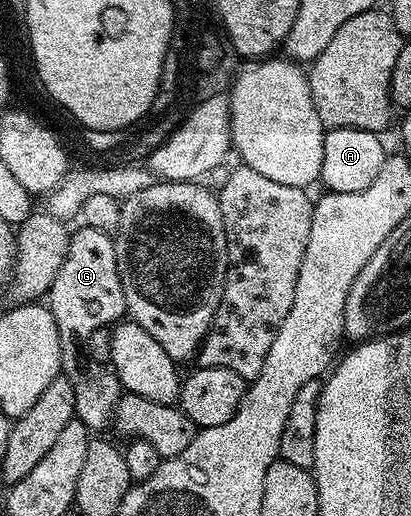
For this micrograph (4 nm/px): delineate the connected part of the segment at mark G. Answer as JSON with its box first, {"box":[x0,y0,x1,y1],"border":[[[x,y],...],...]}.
{"box":[49,226,127,430],"border":[[[82,226],[76,227],[70,233],[71,241],[67,247],[67,253],[65,254],[65,262],[61,262],[61,270],[57,270],[57,278],[53,278],[51,283],[51,290],[49,293],[49,307],[53,314],[53,322],[57,322],[57,334],[61,338],[61,372],[62,375],[69,378],[69,382],[73,382],[73,398],[75,399],[75,419],[80,420],[82,424],[89,430],[96,430],[95,428],[103,428],[112,423],[113,413],[119,397],[121,395],[121,385],[117,374],[108,367],[107,364],[99,364],[91,355],[87,347],[89,346],[89,338],[93,338],[93,330],[98,328],[107,328],[108,326],[114,325],[116,322],[124,319],[127,307],[125,306],[125,294],[121,290],[121,278],[117,274],[117,250],[115,249],[115,242],[112,237],[105,235],[101,230],[93,230],[92,228],[84,228]]]}

